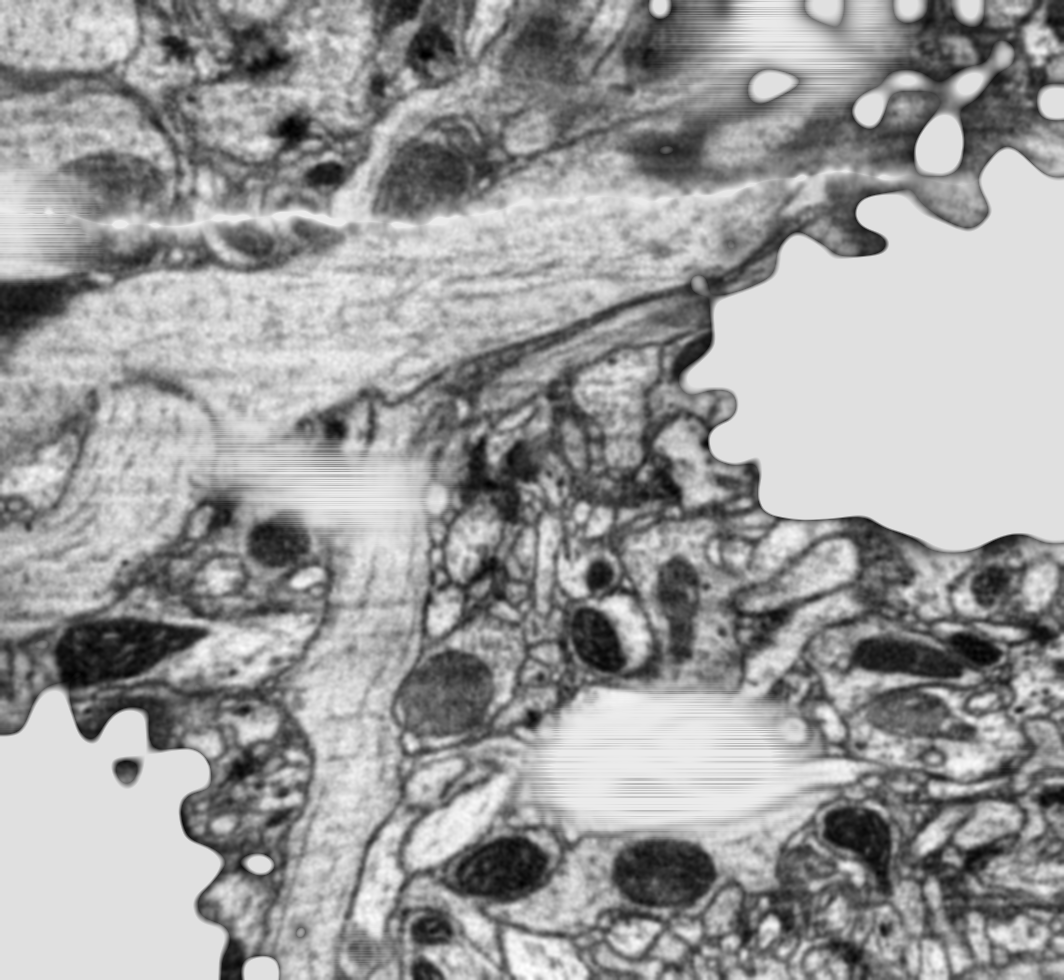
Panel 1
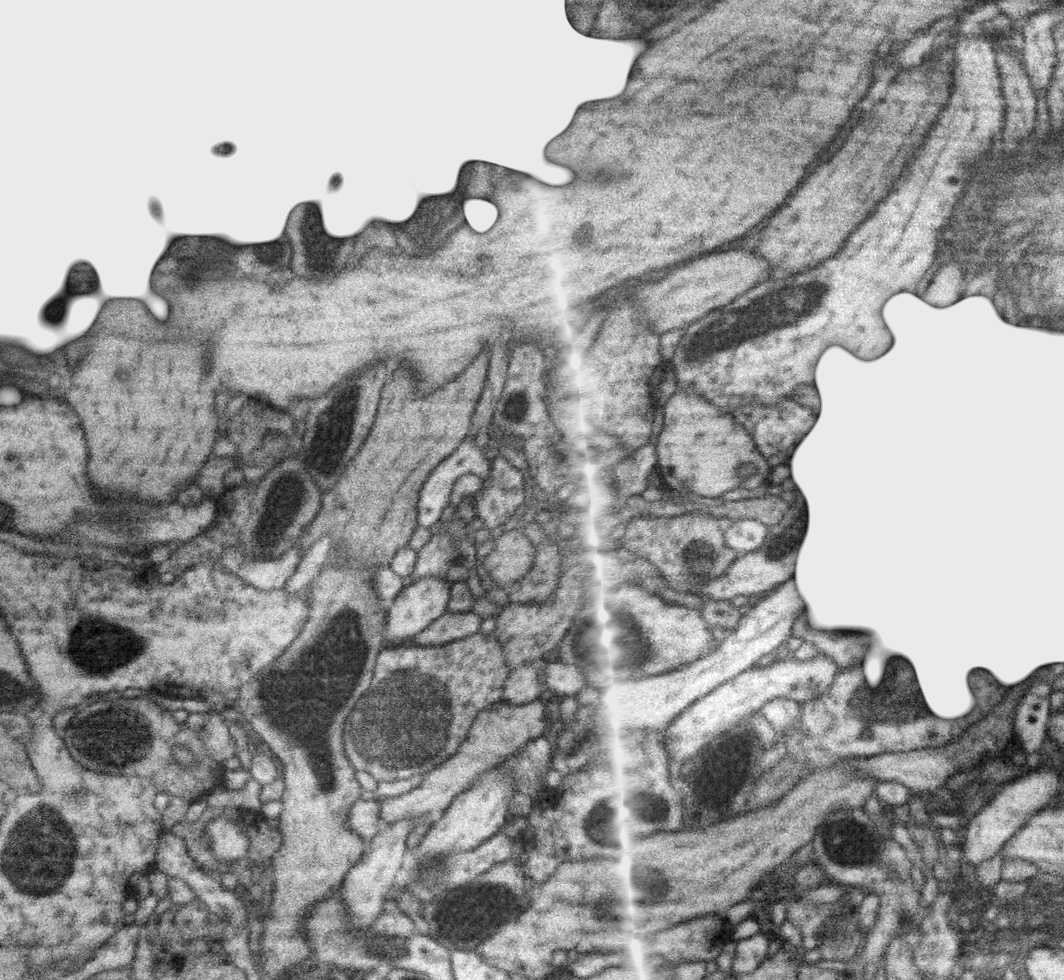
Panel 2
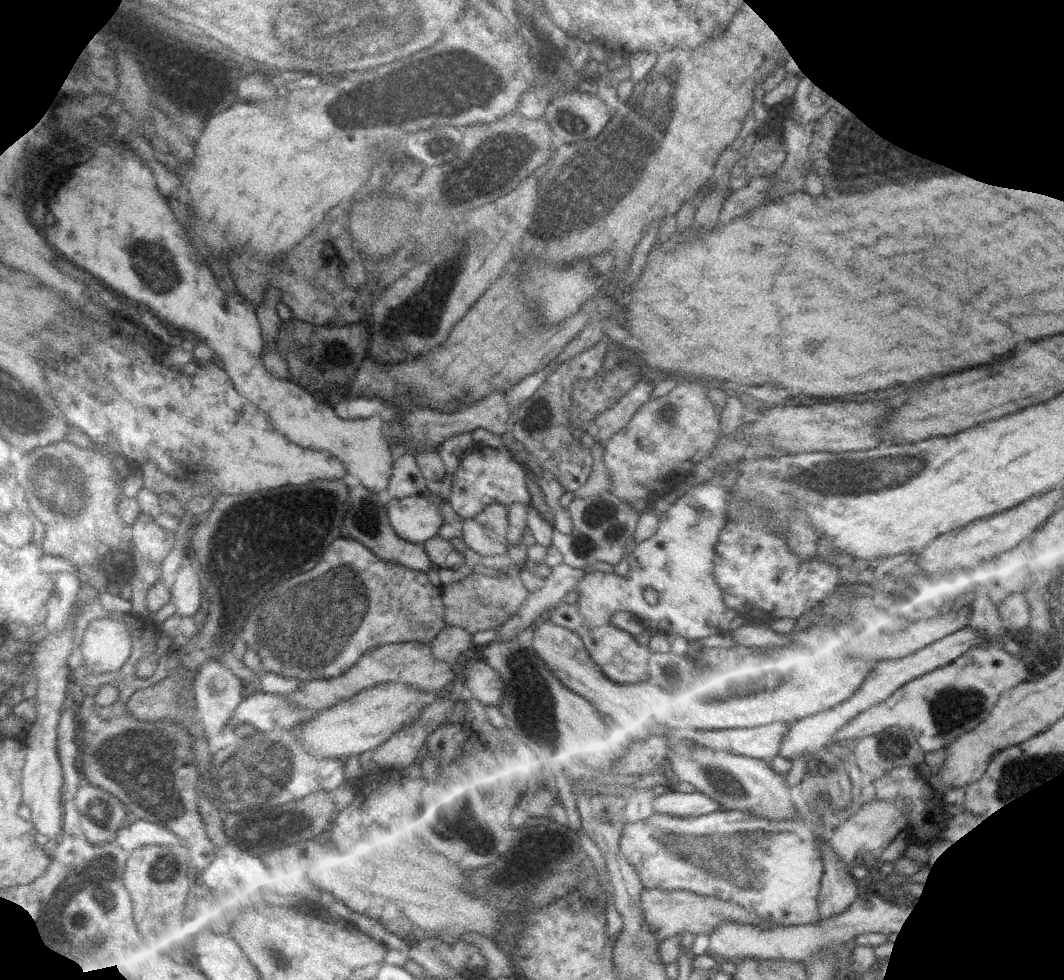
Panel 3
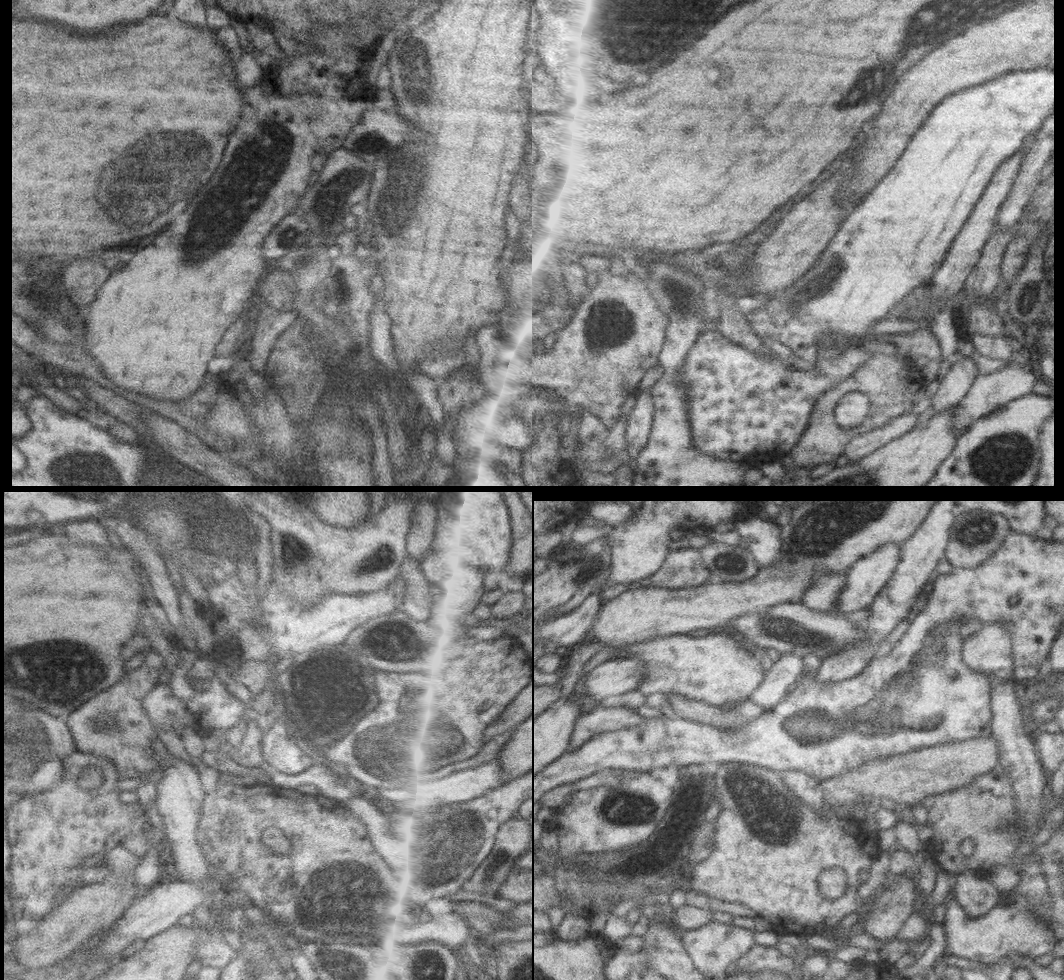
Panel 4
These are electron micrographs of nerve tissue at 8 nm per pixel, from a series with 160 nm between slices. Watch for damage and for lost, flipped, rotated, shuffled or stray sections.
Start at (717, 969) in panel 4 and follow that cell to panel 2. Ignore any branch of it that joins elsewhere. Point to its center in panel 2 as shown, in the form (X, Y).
(752, 952)

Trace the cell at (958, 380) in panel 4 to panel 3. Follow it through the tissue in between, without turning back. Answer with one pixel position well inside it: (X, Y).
(915, 636)

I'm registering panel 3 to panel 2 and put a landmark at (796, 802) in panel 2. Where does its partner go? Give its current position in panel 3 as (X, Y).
(613, 899)

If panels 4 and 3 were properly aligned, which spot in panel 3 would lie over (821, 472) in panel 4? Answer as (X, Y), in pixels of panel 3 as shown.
(790, 645)

